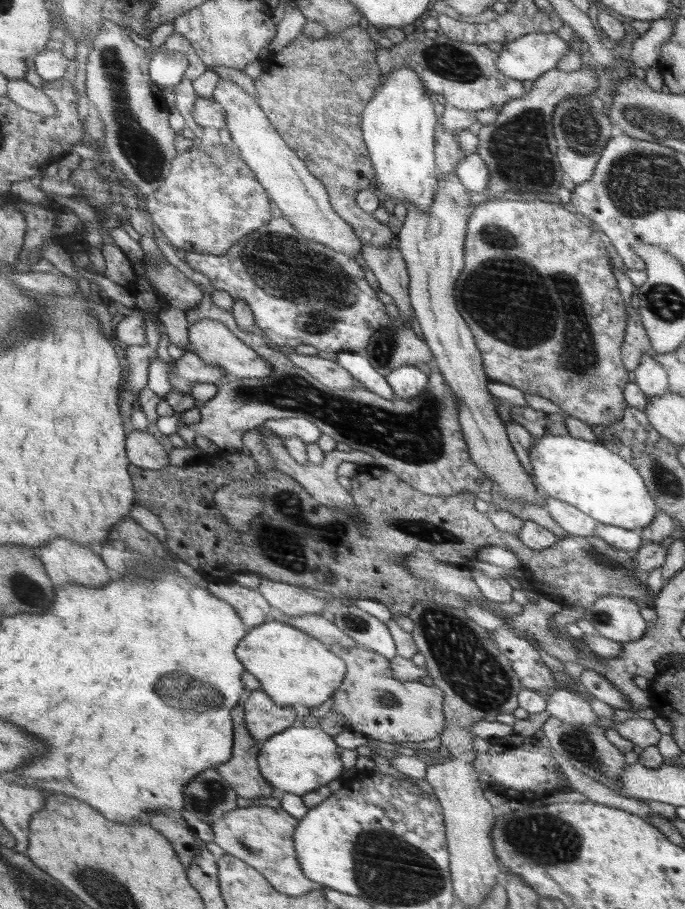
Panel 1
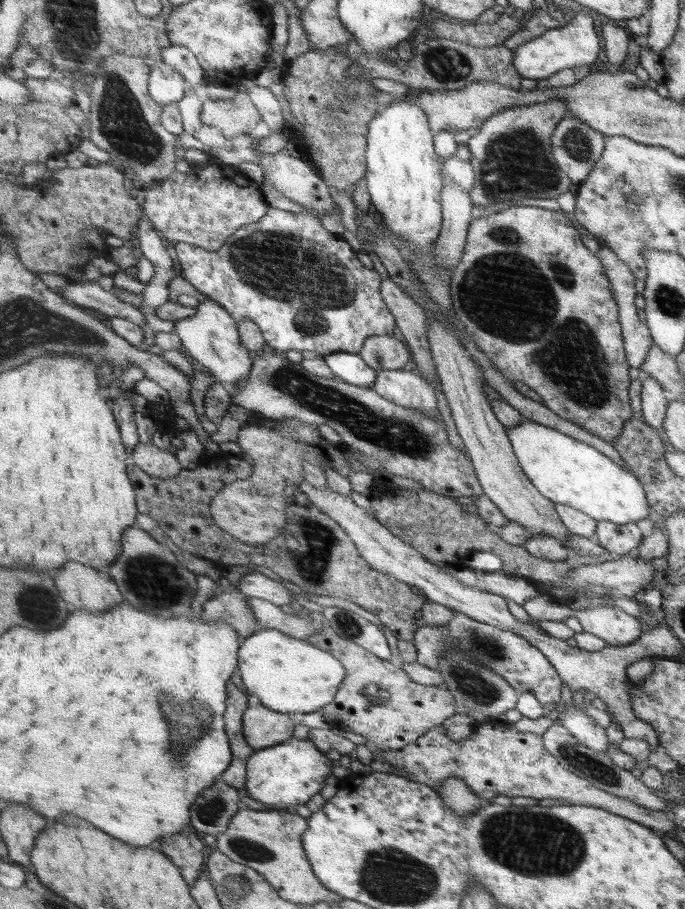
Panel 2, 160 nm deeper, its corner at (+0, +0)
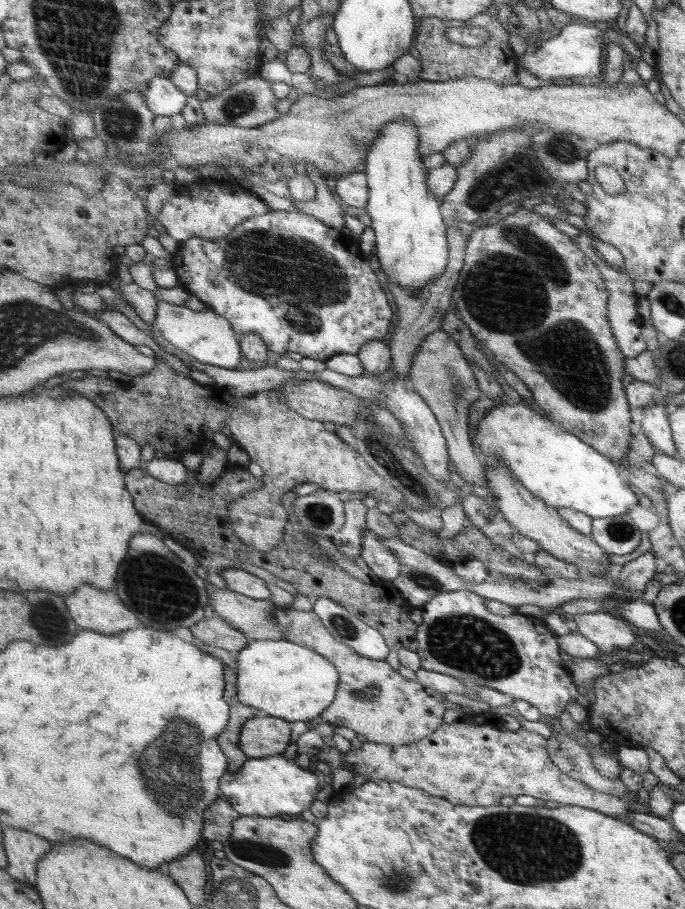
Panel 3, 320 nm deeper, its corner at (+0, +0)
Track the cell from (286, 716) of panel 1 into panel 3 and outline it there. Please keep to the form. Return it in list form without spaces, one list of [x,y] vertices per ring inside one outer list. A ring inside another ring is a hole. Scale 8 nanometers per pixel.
[[[257,715],[243,725],[238,745],[249,759],[283,754],[291,743],[291,727],[283,718]]]

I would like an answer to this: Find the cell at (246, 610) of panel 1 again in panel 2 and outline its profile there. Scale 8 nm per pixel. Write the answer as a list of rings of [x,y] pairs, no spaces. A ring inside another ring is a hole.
[[[239,590],[228,593],[222,592],[215,599],[210,598],[204,607],[203,618],[207,622],[223,620],[234,630],[237,630],[238,637],[242,641],[252,634],[255,634],[257,620],[253,612],[247,606],[248,596]]]

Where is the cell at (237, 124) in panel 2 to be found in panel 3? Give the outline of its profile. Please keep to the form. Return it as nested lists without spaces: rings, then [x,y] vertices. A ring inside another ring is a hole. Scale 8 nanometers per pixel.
[[[256,76],[245,79],[241,84],[229,86],[214,97],[210,96],[203,102],[203,107],[208,122],[247,129],[276,120],[280,116],[275,107],[278,101],[279,98],[272,91],[272,83],[261,76]]]

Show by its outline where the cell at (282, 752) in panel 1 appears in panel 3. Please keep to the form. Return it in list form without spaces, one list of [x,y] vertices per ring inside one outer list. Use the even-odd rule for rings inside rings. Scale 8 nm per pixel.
[[[283,754],[266,758],[248,759],[243,769],[237,773],[224,774],[224,782],[219,782],[223,796],[234,805],[241,816],[298,816],[300,812],[309,810],[318,794],[316,772],[306,771],[298,767],[295,759],[290,761]]]

